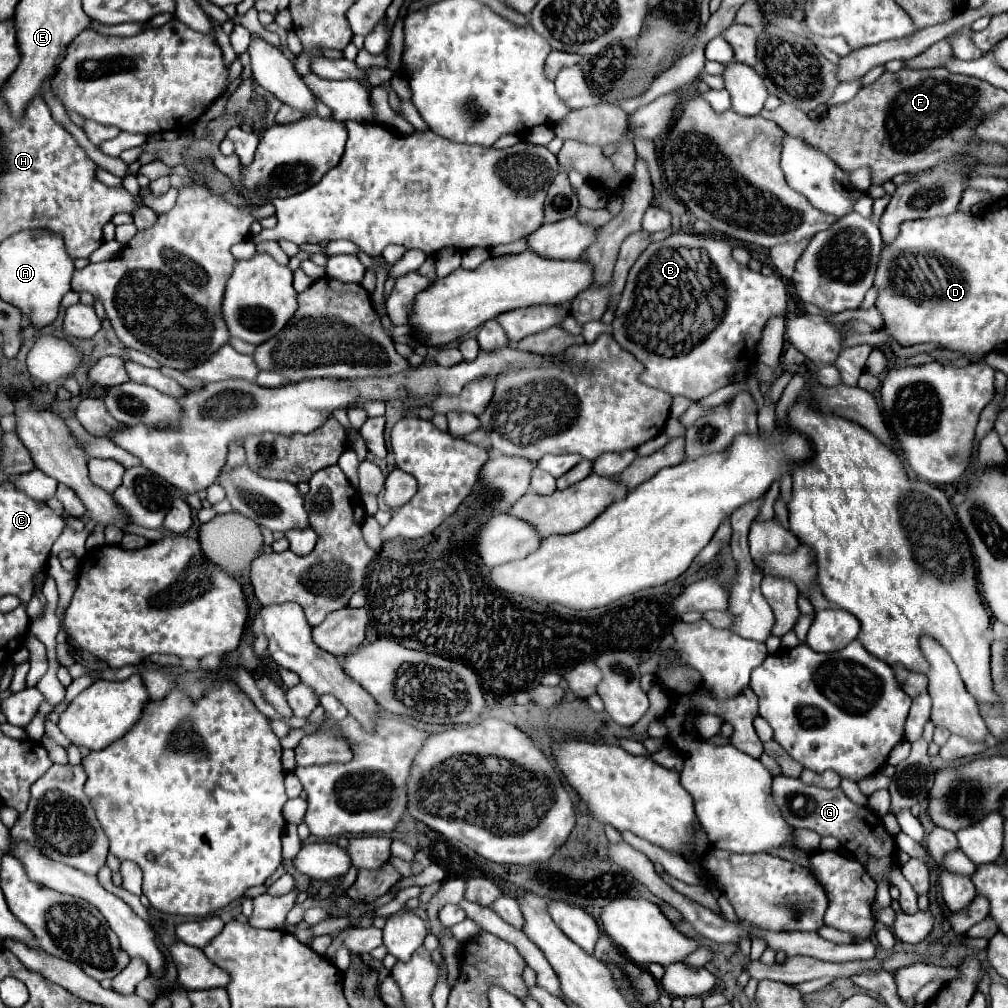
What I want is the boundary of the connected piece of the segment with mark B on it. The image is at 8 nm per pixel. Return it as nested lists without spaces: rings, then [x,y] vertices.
[[[675,231],[667,239],[651,243],[629,271],[627,285],[615,311],[613,337],[645,365],[639,377],[645,385],[673,397],[683,395],[697,401],[729,385],[737,371],[747,369],[755,361],[755,347],[765,323],[773,315],[783,315],[785,307],[787,289],[781,277],[765,277],[749,267],[741,267],[731,257],[731,245],[727,241]]]

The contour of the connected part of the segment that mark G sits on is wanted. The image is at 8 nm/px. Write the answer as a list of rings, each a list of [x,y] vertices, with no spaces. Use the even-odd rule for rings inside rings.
[[[777,775],[773,779],[773,799],[779,807],[783,819],[791,827],[803,827],[819,833],[821,837],[831,835],[839,839],[841,847],[853,855],[857,861],[865,865],[865,871],[873,877],[889,879],[889,869],[893,865],[895,857],[895,839],[883,829],[883,825],[869,813],[859,811],[851,799],[845,797],[841,789],[821,789],[813,785],[805,785],[799,779],[791,779],[785,775]]]

